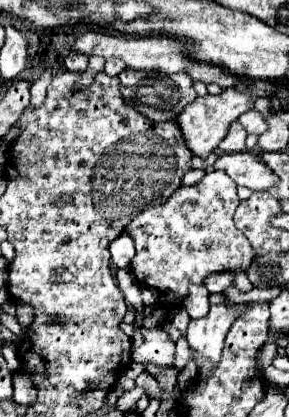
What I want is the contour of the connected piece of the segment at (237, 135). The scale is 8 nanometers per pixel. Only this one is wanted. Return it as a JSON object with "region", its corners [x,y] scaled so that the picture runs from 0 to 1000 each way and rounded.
{"region":[[[806,293],[785,326],[765,336],[758,360],[792,365],[792,369],[799,365],[841,365],[841,360],[855,360],[848,355],[848,331],[855,331],[855,317],[841,312],[841,302],[827,293]]]}

